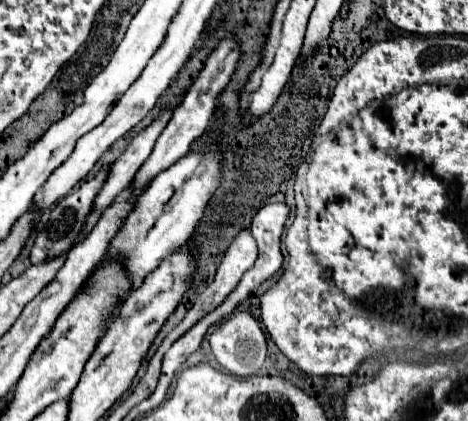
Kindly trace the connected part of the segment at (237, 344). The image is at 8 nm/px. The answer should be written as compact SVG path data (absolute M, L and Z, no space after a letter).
M238 312L228 322L218 326L210 334L210 346L212 346L212 352L214 352L216 360L218 360L218 364L224 370L228 370L230 374L238 376L238 378L254 376L262 368L264 358L266 358L266 338L264 338L264 332L260 330L260 324L248 312Z

